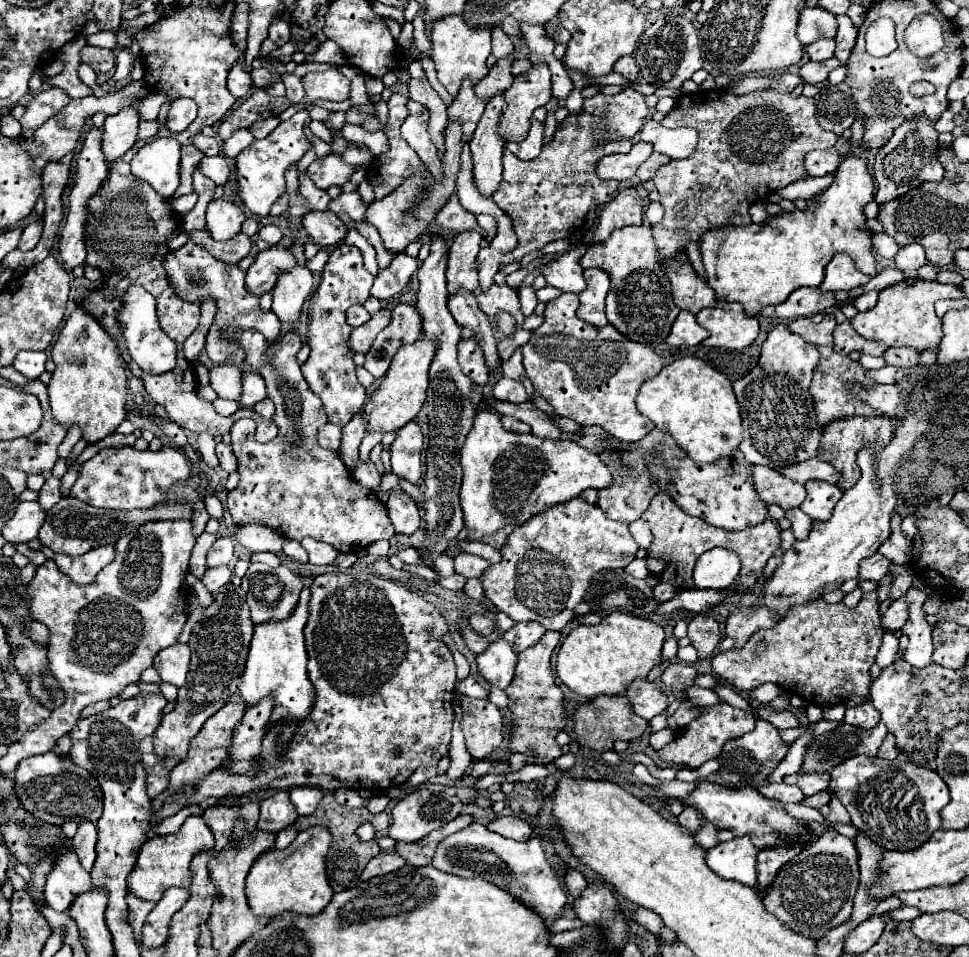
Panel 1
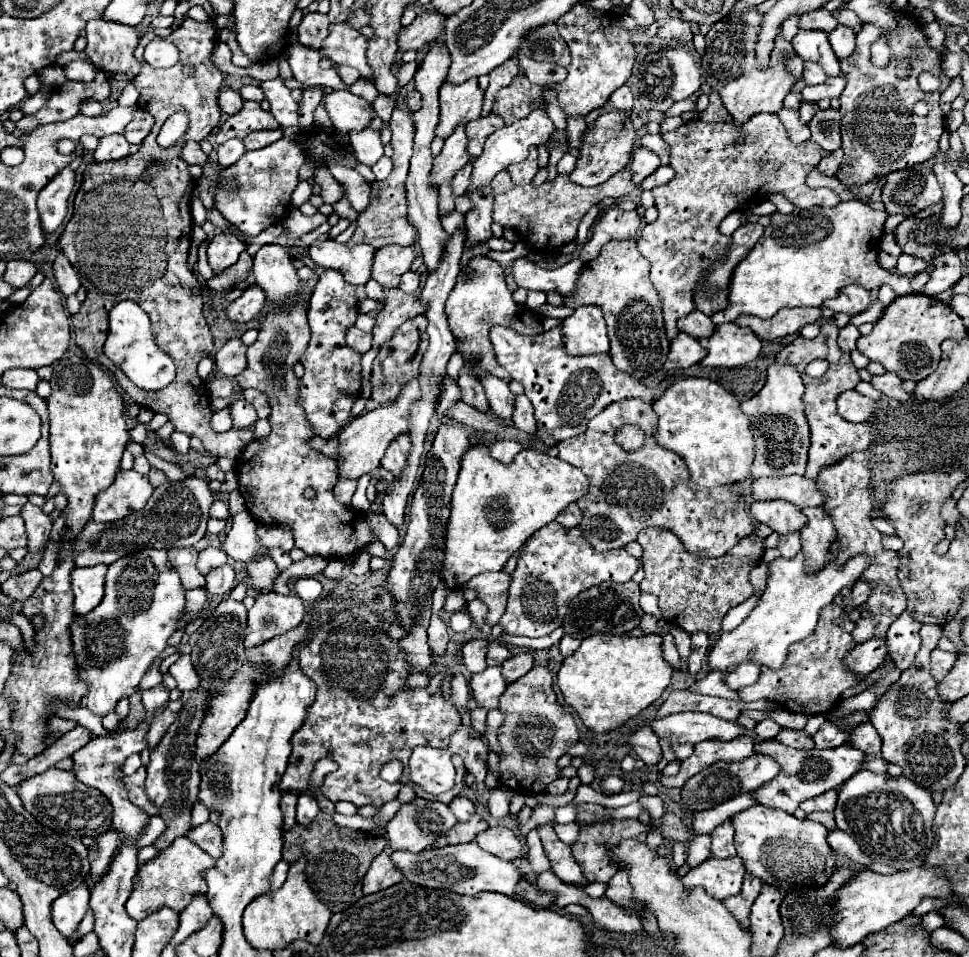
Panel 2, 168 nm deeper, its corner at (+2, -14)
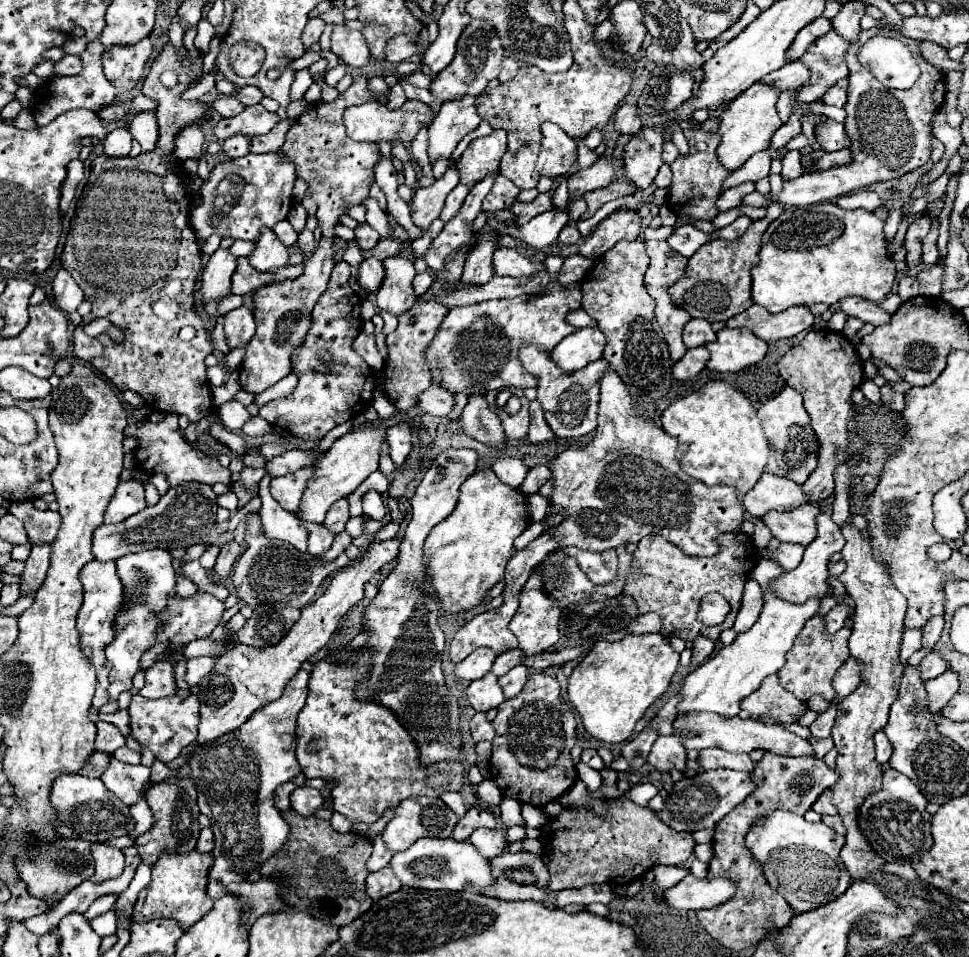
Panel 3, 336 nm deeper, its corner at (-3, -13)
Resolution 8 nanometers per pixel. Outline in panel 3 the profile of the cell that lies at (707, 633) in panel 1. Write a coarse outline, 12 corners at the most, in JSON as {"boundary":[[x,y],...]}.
{"boundary":[[707,637],[693,641],[693,665],[711,657],[715,643]]}

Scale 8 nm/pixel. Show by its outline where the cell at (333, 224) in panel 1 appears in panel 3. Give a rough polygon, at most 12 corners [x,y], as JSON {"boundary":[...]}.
{"boundary":[[375,257],[361,263],[359,285],[373,293],[383,283],[383,263]]}

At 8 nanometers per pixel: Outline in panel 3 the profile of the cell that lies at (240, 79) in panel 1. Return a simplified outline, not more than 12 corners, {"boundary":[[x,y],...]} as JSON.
{"boundary":[[223,95],[213,103],[221,117],[235,117],[245,107],[235,95]]}

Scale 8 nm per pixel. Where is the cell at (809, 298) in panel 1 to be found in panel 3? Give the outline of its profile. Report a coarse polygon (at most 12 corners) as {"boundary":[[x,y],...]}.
{"boundary":[[751,305],[731,317],[727,327],[747,327],[775,343],[813,327],[807,307],[769,313]]}

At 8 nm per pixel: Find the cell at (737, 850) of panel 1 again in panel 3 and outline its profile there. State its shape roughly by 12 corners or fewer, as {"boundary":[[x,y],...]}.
{"boundary":[[691,873],[665,891],[673,909],[711,909],[735,893],[729,879]]}

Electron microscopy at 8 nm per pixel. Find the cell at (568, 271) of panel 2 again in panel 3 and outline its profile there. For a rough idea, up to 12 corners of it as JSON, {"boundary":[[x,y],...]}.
{"boundary":[[497,245],[497,275],[531,277],[537,267],[519,251]]}

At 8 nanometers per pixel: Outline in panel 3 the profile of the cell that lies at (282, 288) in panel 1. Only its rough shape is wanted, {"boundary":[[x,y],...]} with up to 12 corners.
{"boundary":[[263,227],[249,263],[257,271],[285,267],[289,249]]}

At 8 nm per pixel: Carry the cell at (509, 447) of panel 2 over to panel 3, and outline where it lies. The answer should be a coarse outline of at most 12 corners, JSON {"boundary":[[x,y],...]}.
{"boundary":[[501,457],[493,471],[509,487],[519,487],[527,475],[517,457]]}

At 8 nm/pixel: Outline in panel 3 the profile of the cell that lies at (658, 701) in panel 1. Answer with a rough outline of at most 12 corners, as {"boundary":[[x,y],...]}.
{"boundary":[[689,713],[673,729],[695,733],[687,749],[763,749],[815,757],[807,739],[781,725]]}

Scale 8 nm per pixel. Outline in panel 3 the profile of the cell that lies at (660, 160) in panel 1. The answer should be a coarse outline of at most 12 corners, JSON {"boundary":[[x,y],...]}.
{"boundary":[[661,165],[655,185],[669,187],[671,185],[671,167]]}

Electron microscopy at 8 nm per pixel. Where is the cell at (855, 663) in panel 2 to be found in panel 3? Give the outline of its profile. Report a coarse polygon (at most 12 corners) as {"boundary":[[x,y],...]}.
{"boundary":[[855,659],[835,673],[833,689],[839,699],[851,695],[861,679]]}

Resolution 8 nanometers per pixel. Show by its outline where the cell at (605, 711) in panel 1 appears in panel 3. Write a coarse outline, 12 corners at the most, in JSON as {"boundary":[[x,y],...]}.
{"boundary":[[677,735],[659,737],[649,763],[685,771],[687,751]]}

